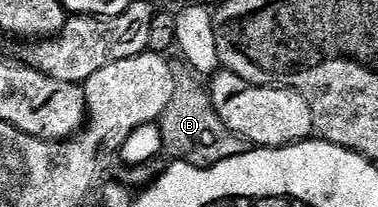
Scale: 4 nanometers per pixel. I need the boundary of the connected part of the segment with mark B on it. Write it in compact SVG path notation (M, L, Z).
M181 79L176 85L170 106L160 115L160 142L165 153L169 152L176 160L185 160L193 169L206 170L221 165L225 160L252 151L254 145L234 134L222 122L214 110L212 97L207 87L199 88L192 80Z

